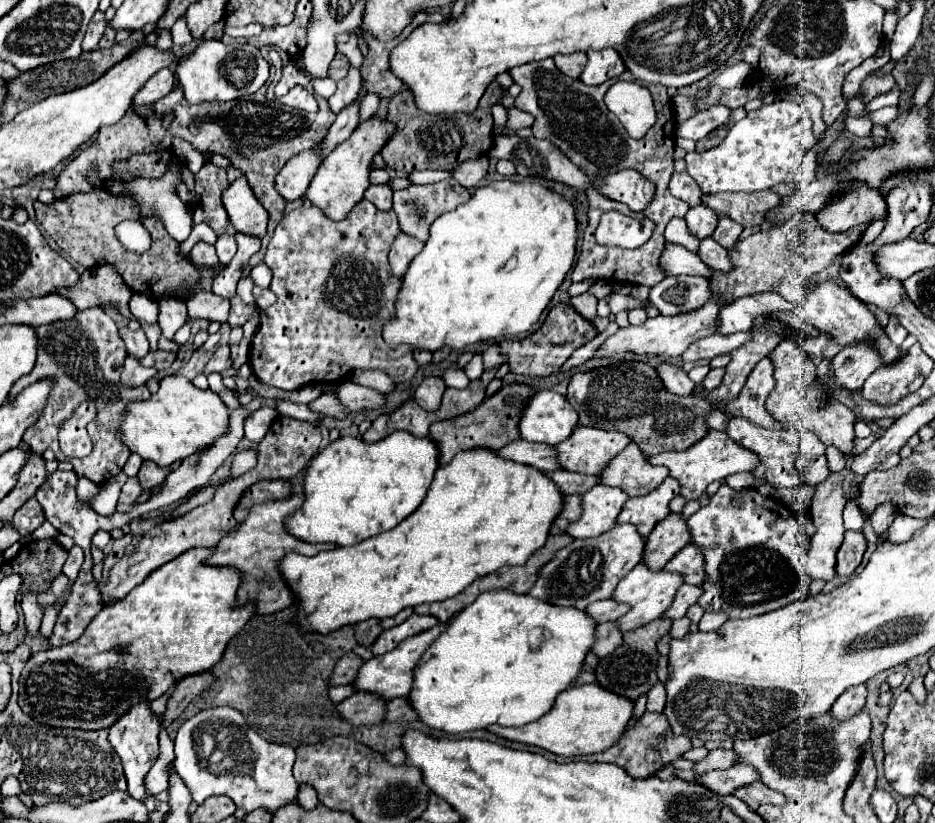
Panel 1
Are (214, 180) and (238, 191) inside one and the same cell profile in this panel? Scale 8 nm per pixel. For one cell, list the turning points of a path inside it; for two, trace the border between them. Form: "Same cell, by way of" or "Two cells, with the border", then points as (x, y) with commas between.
Two cells, with the border (230, 184), (227, 190), (223, 192), (222, 201), (225, 205), (225, 210), (229, 215), (229, 220), (231, 221), (231, 224), (235, 227), (236, 233)

